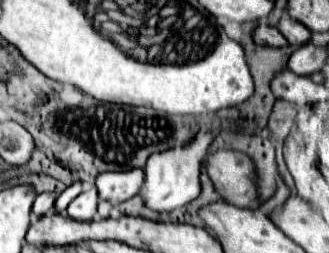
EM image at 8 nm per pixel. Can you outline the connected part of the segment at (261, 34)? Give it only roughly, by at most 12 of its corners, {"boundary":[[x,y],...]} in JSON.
{"boundary":[[270,24],[252,30],[256,44],[286,46],[286,38]]}

